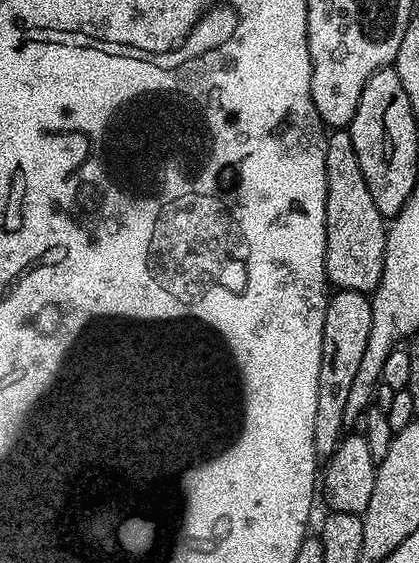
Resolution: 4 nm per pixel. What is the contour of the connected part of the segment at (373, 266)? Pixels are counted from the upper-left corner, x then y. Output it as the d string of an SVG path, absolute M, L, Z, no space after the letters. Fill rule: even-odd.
M347 128L333 129L327 134L324 150L326 151L326 255L324 270L329 282L336 289L358 291L371 294L380 286L384 270L384 252L388 230L386 218L374 207L374 198L366 188L366 178L362 176L362 167L358 167L358 154L350 139Z

